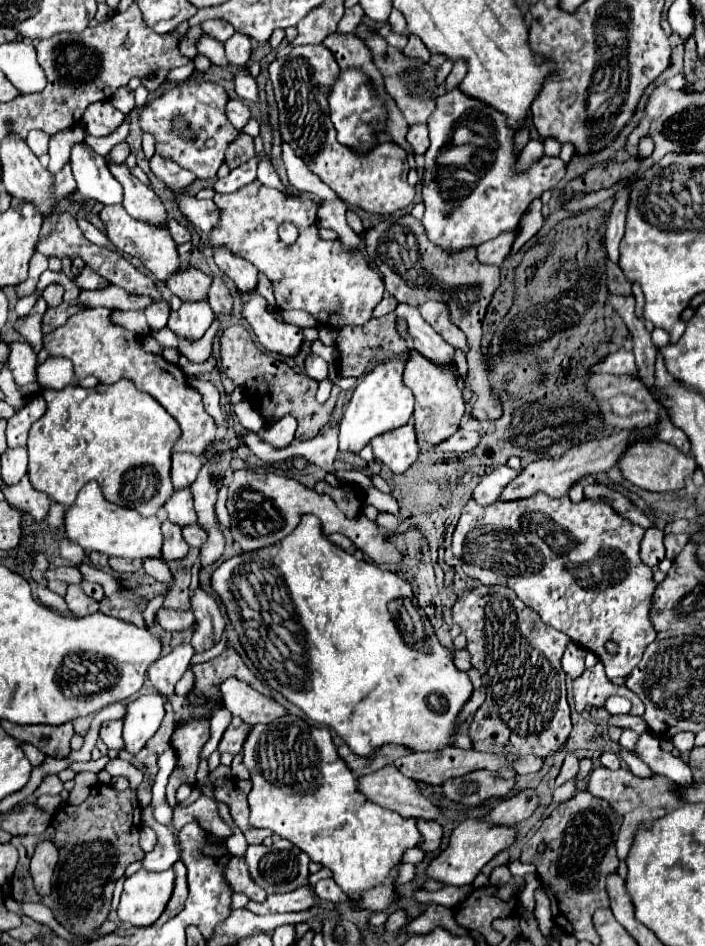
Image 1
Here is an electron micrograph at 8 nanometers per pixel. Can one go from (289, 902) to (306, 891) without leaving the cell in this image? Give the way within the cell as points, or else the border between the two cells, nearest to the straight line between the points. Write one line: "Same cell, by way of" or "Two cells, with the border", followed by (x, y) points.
Same cell, by way of (293, 897)

